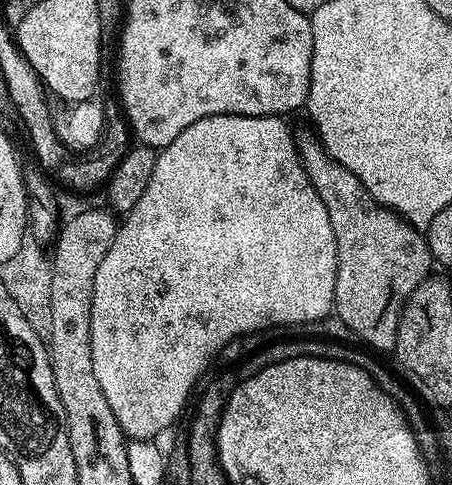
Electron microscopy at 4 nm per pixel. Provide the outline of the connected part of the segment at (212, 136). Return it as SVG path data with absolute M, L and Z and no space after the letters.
M211 115L202 121L194 121L190 129L178 133L174 141L170 141L168 147L163 148L157 154L154 165L154 177L150 177L150 185L146 193L142 193L142 198L138 200L138 205L130 209L119 220L114 245L102 257L102 265L98 265L98 277L94 277L94 301L92 302L92 356L94 357L94 377L98 377L98 385L102 385L102 393L106 393L106 401L110 401L110 409L114 409L114 417L118 417L118 425L124 430L125 436L133 439L155 440L156 435L160 435L180 414L184 411L184 406L188 403L188 394L192 391L192 386L196 383L196 378L208 367L208 362L227 345L231 339L236 339L239 335L248 335L251 331L260 331L263 327L284 327L287 323L301 323L307 325L325 318L333 310L336 298L336 242L334 241L334 229L330 225L330 213L326 213L326 205L322 205L322 197L314 189L310 177L300 160L300 148L297 136L292 136L292 131L288 128L289 120L278 115Z

